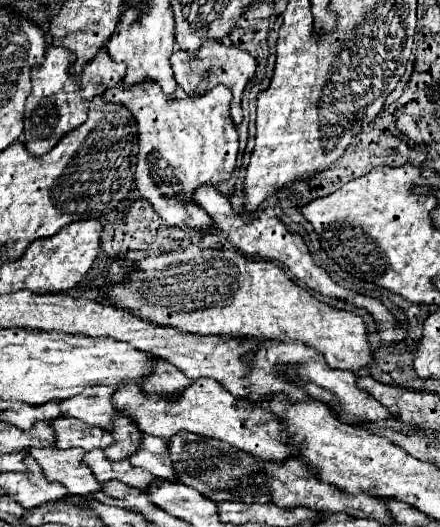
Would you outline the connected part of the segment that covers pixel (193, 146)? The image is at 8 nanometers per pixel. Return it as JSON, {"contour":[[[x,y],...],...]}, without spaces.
{"contour":[[[144,81],[144,83],[134,85],[132,89],[122,89],[122,87],[106,89],[104,101],[126,105],[126,109],[130,109],[130,113],[136,119],[140,151],[138,151],[134,183],[140,195],[154,207],[154,211],[164,219],[168,227],[194,229],[200,233],[206,233],[208,229],[212,229],[212,217],[208,217],[208,213],[204,213],[204,209],[200,209],[198,205],[192,205],[192,193],[200,185],[206,185],[206,183],[216,185],[216,183],[228,181],[234,171],[236,157],[238,157],[238,133],[230,119],[232,91],[226,85],[218,85],[200,97],[186,97],[182,101],[176,101],[176,99],[170,101],[162,93],[158,83]]]}

